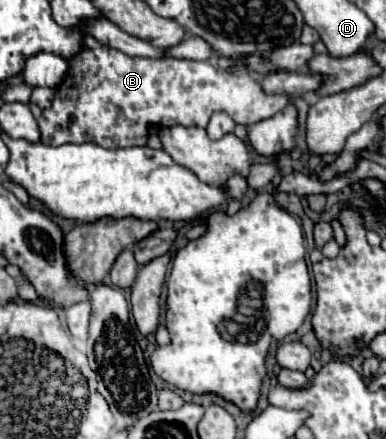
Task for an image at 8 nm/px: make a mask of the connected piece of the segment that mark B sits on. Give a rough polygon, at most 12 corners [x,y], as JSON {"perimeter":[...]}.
{"perimeter":[[82,37],[44,145],[146,147],[154,127],[252,125],[288,105],[212,59]]}

